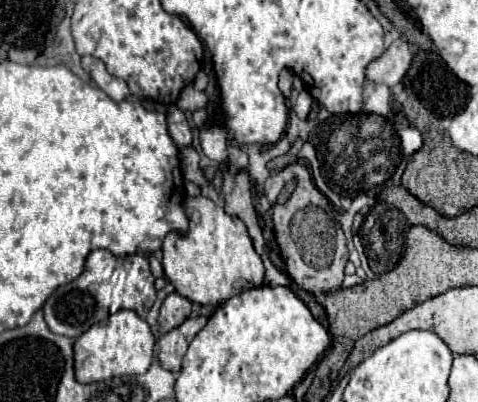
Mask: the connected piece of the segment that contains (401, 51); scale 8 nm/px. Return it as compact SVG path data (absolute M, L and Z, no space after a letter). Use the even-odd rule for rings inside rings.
M398 38L390 44L390 48L374 62L368 64L366 68L366 78L376 82L376 84L386 84L386 86L394 86L398 84L408 68L412 66L412 48L406 40Z

